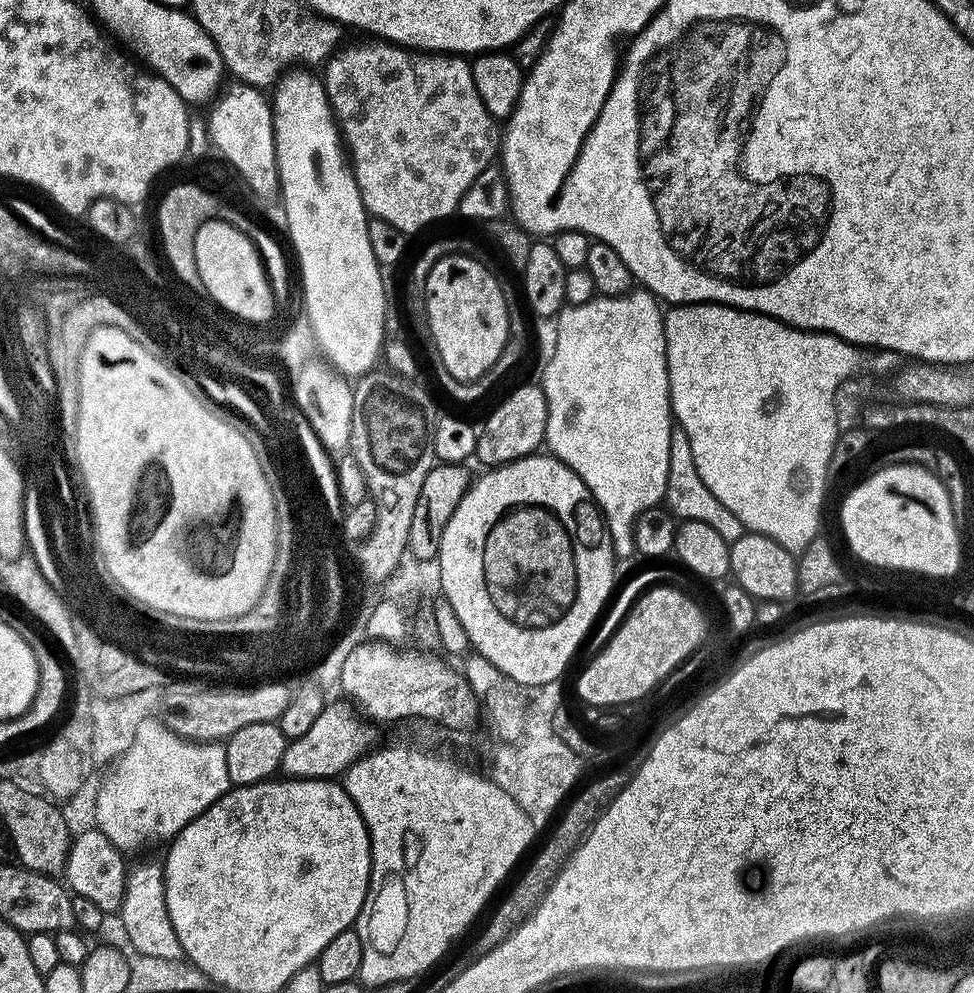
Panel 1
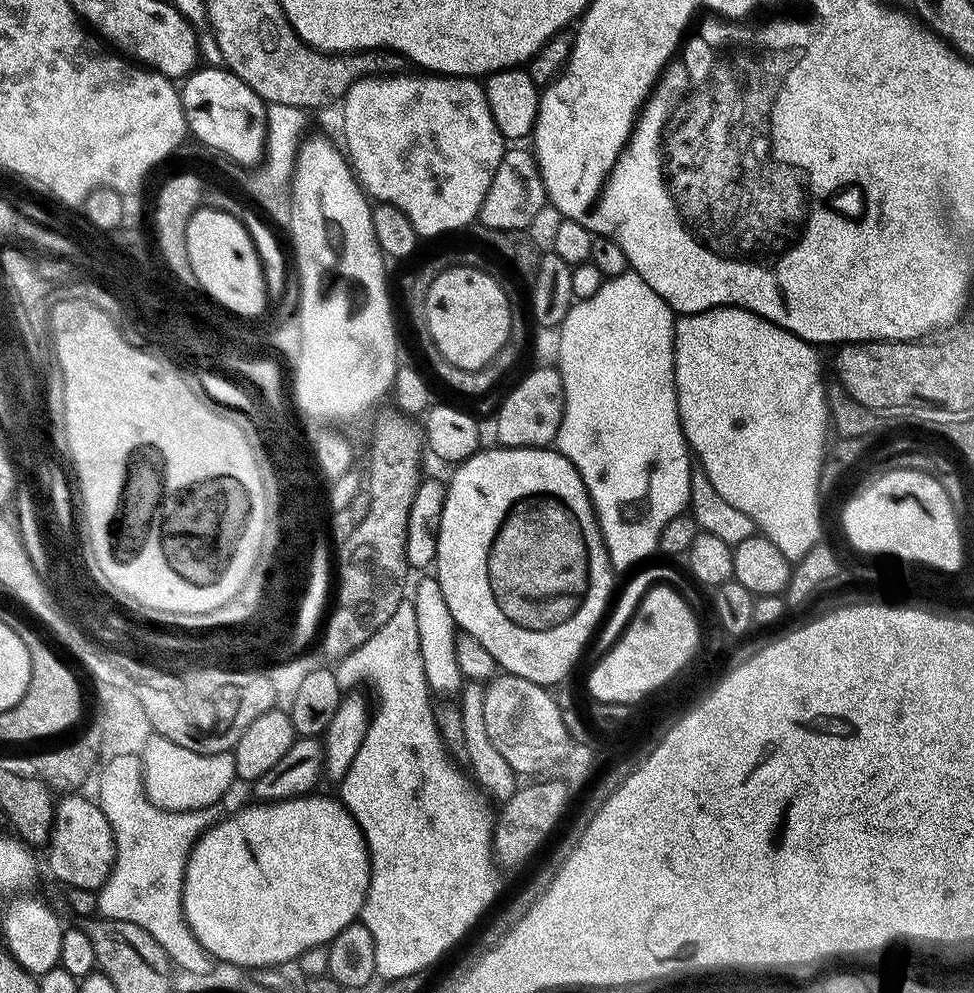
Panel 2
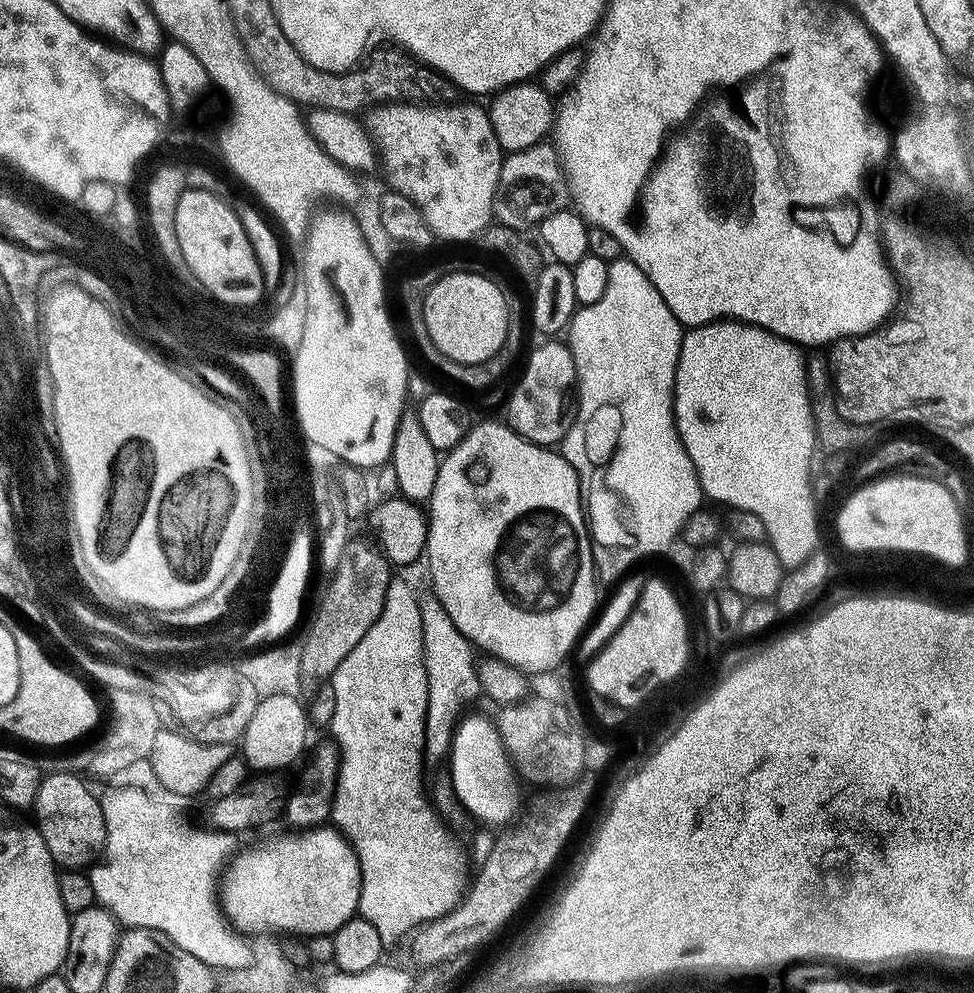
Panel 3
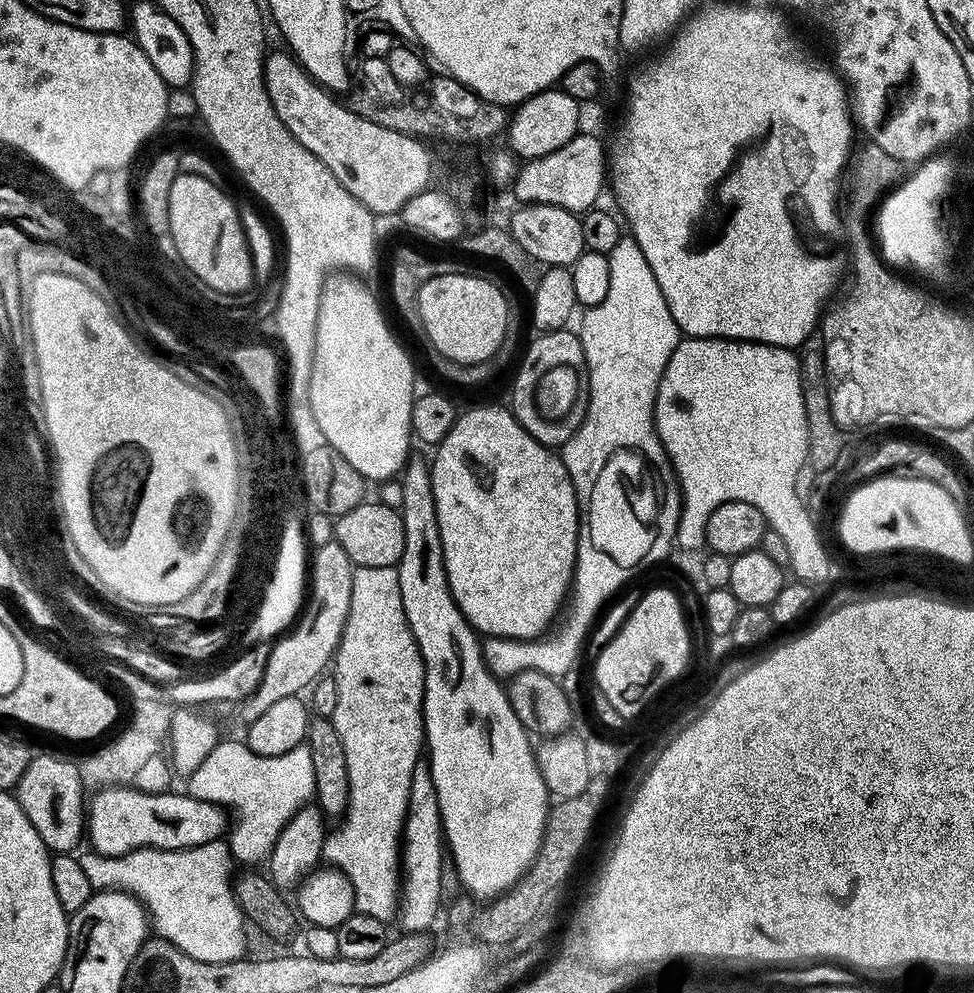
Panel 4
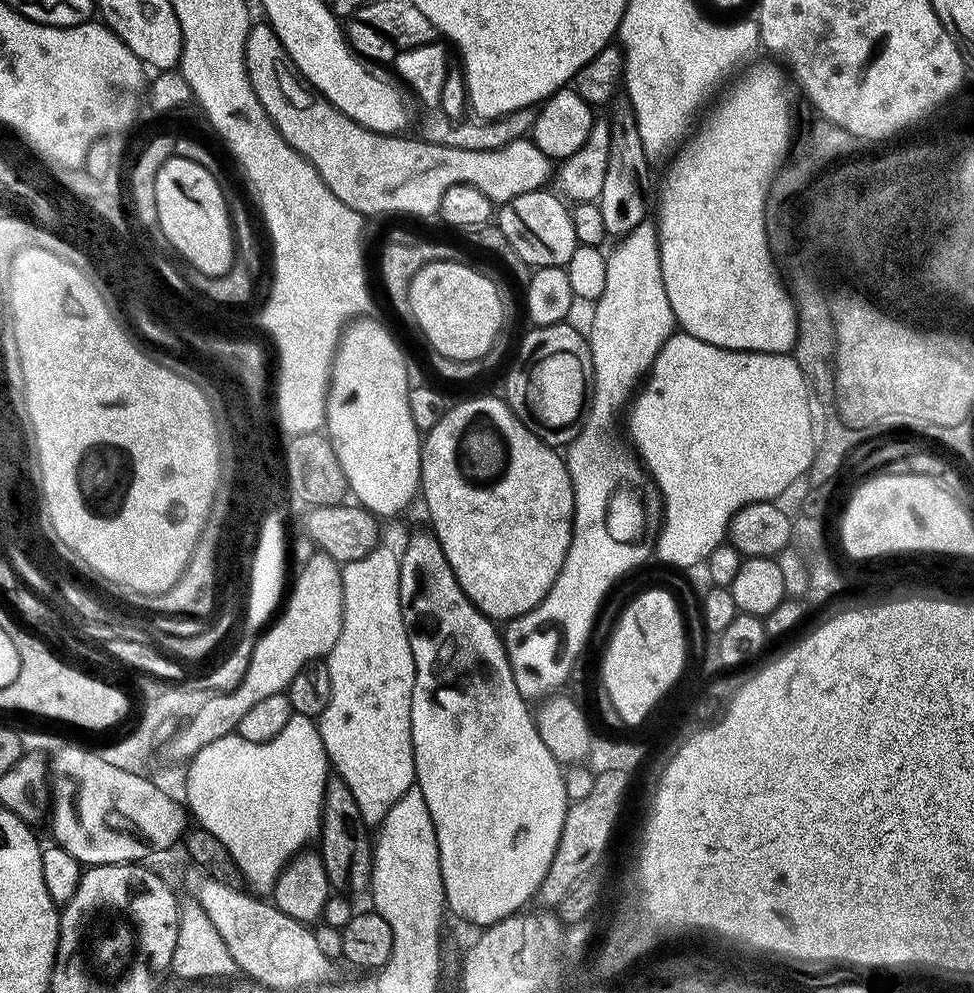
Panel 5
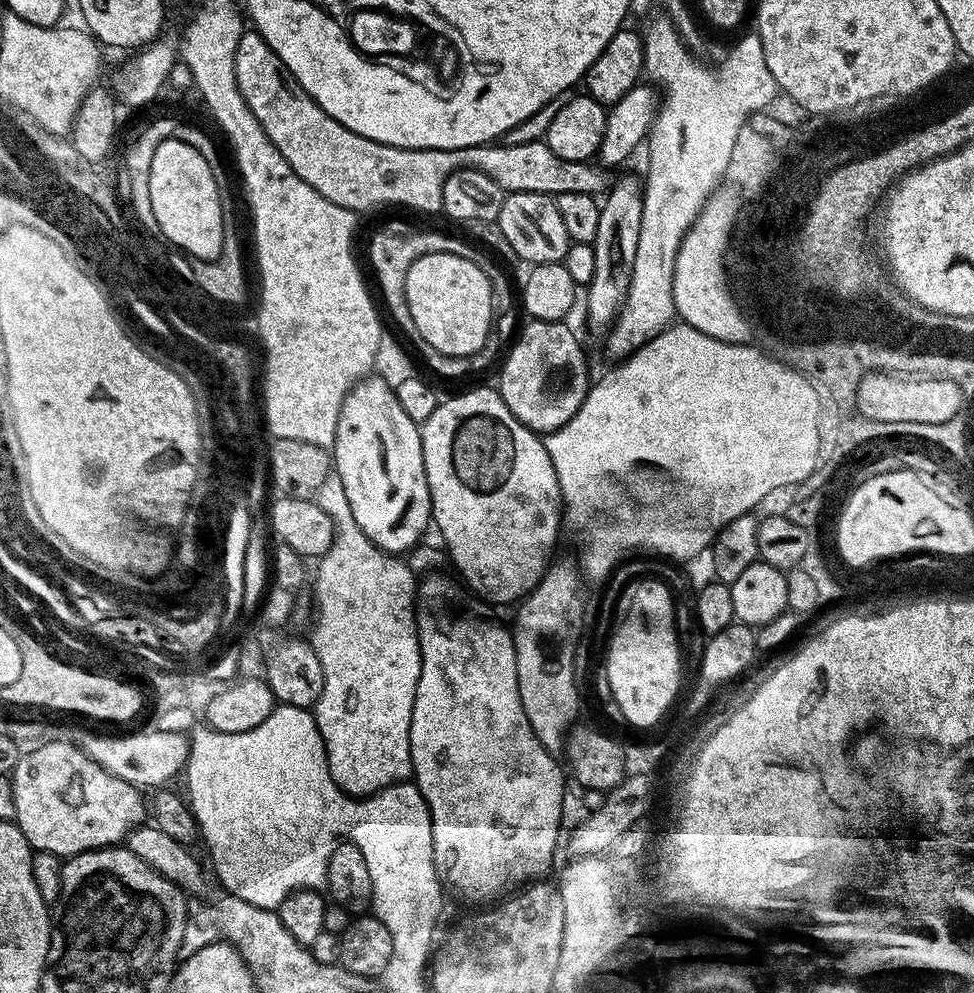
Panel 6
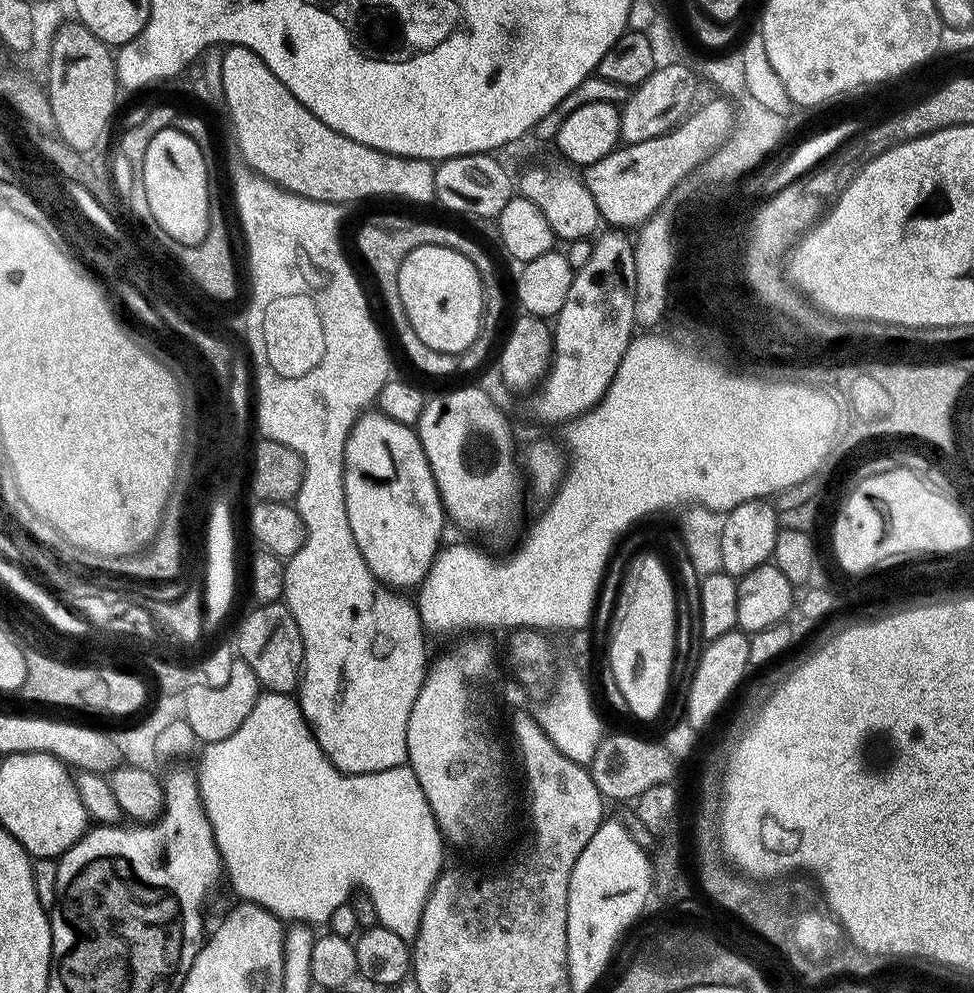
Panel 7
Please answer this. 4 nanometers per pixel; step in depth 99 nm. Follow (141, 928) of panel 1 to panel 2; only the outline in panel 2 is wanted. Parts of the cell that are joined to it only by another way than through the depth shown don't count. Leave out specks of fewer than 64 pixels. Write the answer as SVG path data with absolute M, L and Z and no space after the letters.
M120 754L109 757L101 765L101 782L99 782L96 801L106 820L110 822L115 840L115 862L107 882L97 891L97 913L108 919L130 922L146 930L171 963L179 970L190 974L206 974L214 969L214 962L204 948L197 942L196 936L189 930L184 917L183 880L189 854L205 829L212 827L223 819L221 805L195 808L193 811L172 812L156 807L150 802L144 788L143 757L134 754Z

